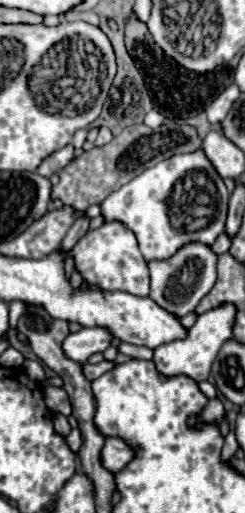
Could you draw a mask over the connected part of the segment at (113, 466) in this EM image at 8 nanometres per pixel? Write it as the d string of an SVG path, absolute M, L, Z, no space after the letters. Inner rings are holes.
M118 436L106 438L106 446L102 450L102 462L108 470L114 470L114 472L122 470L134 456L136 456L136 450L124 438L118 438Z

